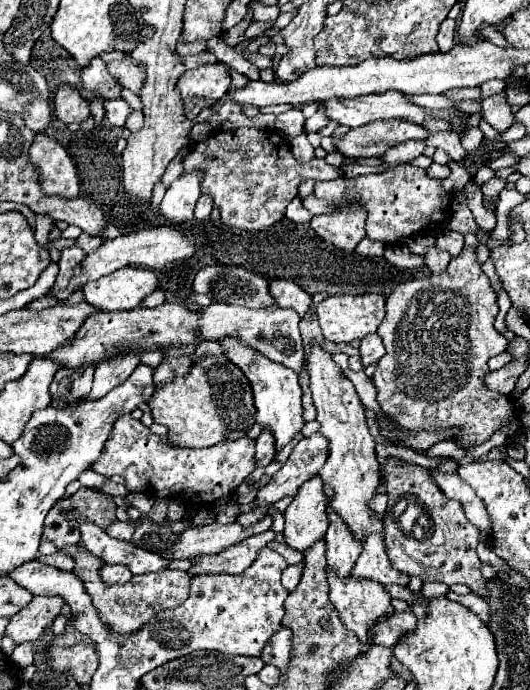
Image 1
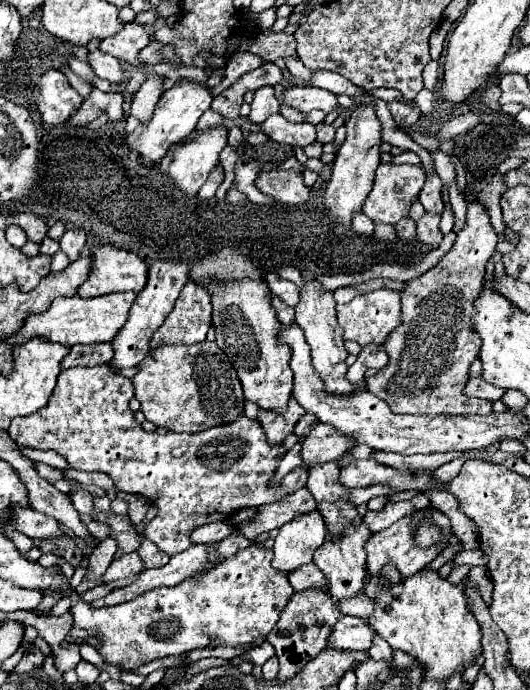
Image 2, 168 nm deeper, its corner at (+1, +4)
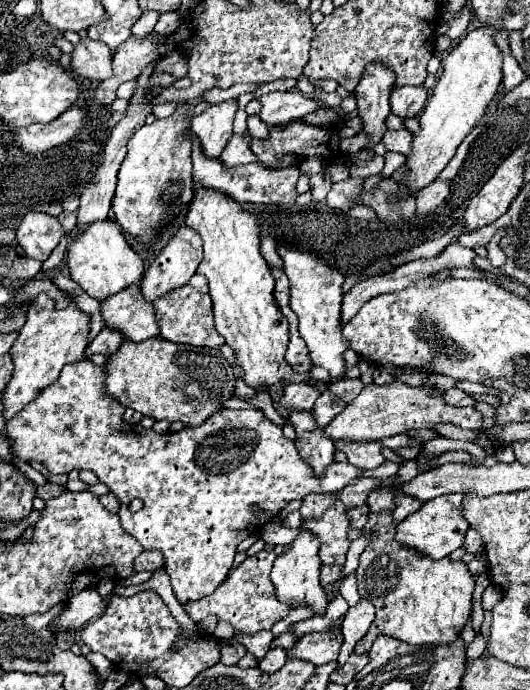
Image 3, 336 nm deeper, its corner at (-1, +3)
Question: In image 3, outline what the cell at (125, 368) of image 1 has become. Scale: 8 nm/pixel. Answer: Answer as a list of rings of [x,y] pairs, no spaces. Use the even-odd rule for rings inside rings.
[[[187,225],[179,227],[175,237],[165,245],[165,249],[157,255],[157,259],[151,263],[151,267],[143,275],[141,291],[143,291],[145,299],[155,301],[157,297],[163,297],[165,293],[185,285],[185,281],[189,281],[195,275],[201,259],[203,259],[203,241],[199,237],[199,233],[195,229],[191,229],[191,227],[187,227]]]

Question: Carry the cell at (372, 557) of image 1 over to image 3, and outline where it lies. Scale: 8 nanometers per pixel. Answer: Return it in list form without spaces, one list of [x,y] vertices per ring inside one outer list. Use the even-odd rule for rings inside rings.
[[[453,493],[453,495],[439,495],[431,501],[425,501],[423,507],[419,511],[415,511],[413,515],[409,515],[405,521],[399,523],[397,527],[397,541],[411,545],[413,549],[417,549],[423,555],[429,555],[433,559],[443,559],[447,557],[451,551],[459,549],[465,541],[465,531],[469,529],[467,519],[463,517],[463,495],[461,493]]]

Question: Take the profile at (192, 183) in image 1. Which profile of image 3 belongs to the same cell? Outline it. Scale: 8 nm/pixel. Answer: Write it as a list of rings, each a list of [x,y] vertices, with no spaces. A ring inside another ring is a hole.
[[[223,101],[207,107],[201,115],[191,119],[191,129],[199,137],[207,157],[219,157],[233,135],[233,117],[237,101]]]

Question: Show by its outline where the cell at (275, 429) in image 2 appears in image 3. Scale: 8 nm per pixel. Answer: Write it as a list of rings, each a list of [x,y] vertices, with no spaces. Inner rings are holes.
[[[301,381],[301,383],[291,383],[285,387],[281,403],[287,409],[307,411],[307,409],[313,409],[313,403],[317,397],[319,397],[319,389],[315,389],[313,385],[307,385],[307,381]]]

